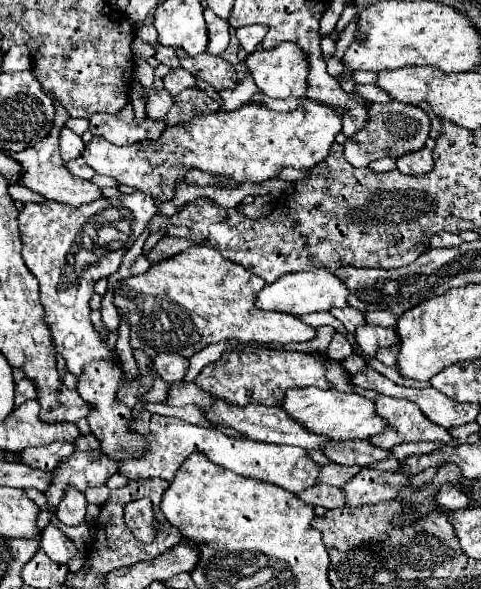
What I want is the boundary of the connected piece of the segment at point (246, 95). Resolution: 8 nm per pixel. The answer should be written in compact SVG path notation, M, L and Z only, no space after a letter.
M247 74L247 78L239 82L237 90L233 90L233 92L231 92L231 90L225 90L225 92L221 92L221 98L223 98L223 106L221 106L221 110L233 110L233 108L239 108L239 106L247 104L257 92L259 92L259 88L257 88L253 76Z

